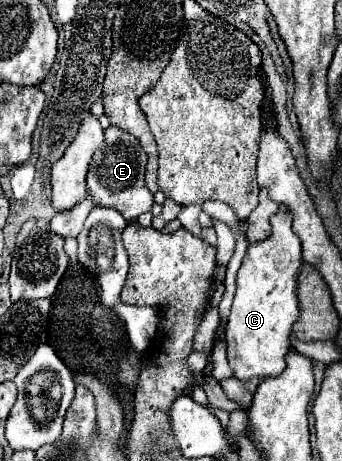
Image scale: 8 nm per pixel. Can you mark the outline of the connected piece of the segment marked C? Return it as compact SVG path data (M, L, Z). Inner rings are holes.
M276 213L270 225L272 233L268 239L248 245L238 271L238 289L226 325L228 363L234 377L240 381L252 377L264 379L284 371L284 357L290 351L290 331L300 315L296 299L296 275L302 265L300 239L290 229L290 213Z

